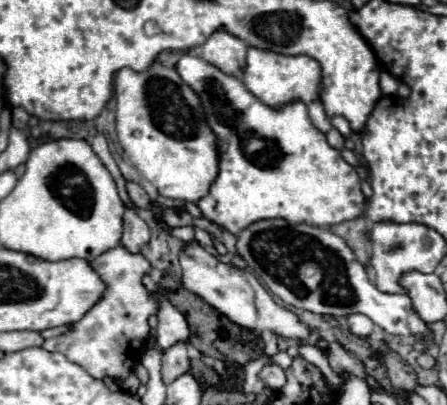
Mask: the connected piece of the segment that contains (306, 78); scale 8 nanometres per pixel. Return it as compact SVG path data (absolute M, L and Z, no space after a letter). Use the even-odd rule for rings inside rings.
M248 48L246 62L248 64L246 64L246 72L244 72L244 84L260 102L264 102L266 106L278 108L288 102L300 100L308 106L308 114L320 132L328 132L332 128L330 118L326 116L324 106L320 102L322 68L314 58L310 58L310 56L278 56L274 52L262 52L260 48Z

